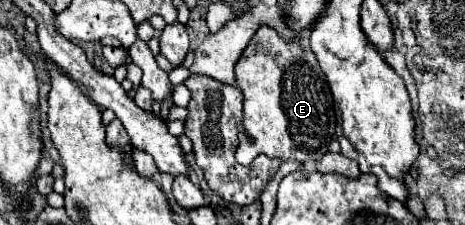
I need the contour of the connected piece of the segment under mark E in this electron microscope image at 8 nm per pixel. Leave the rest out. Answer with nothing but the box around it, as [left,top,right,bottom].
[236,27,336,165]

